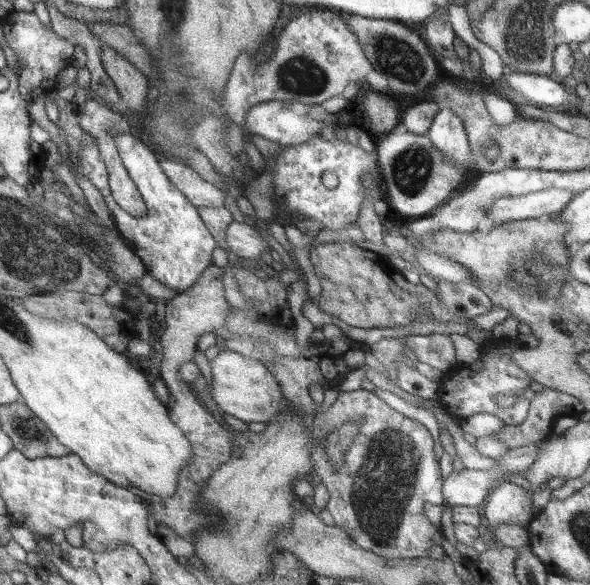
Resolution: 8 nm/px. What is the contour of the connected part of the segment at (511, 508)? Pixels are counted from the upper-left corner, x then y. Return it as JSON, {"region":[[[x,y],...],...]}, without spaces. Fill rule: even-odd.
{"region":[[[510,480],[502,481],[492,490],[481,511],[491,529],[500,524],[518,524],[528,529],[533,518],[531,501],[531,494],[525,488]]]}

